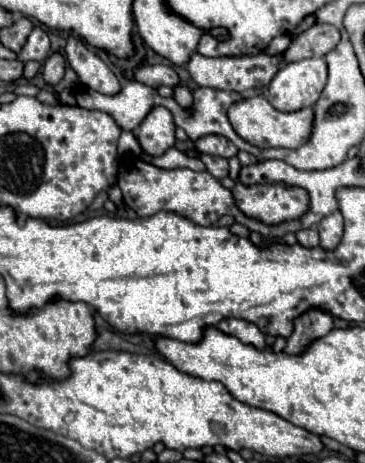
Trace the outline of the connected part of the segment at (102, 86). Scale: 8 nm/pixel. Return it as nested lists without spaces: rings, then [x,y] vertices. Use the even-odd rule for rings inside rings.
[[[68,38],[66,44],[66,60],[70,68],[78,74],[80,82],[96,92],[112,94],[120,90],[118,78],[110,72],[110,68],[92,52],[88,50],[80,40]]]

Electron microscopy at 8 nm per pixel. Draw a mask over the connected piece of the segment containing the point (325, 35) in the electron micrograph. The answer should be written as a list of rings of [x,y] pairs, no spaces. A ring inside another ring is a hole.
[[[314,24],[306,32],[302,32],[296,40],[290,42],[284,52],[286,62],[296,62],[314,56],[326,56],[340,42],[340,32],[332,24]]]

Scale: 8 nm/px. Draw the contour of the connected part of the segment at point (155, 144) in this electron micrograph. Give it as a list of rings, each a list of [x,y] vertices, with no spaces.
[[[154,108],[140,124],[140,132],[136,134],[136,138],[146,154],[162,156],[176,142],[174,128],[176,126],[172,114],[166,108]]]

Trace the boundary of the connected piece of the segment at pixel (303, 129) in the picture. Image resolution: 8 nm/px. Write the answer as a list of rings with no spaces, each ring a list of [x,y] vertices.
[[[262,94],[232,104],[228,108],[227,115],[236,134],[258,148],[272,148],[272,146],[298,148],[300,144],[304,144],[308,140],[308,136],[312,132],[312,120],[314,120],[312,108],[302,108],[296,112],[280,112],[280,110],[272,108],[272,104]]]

